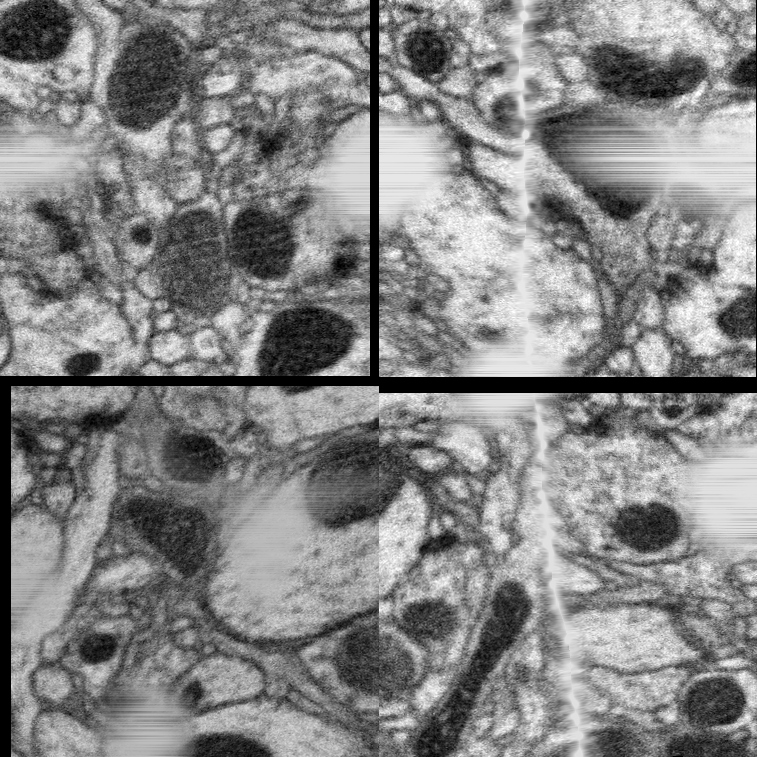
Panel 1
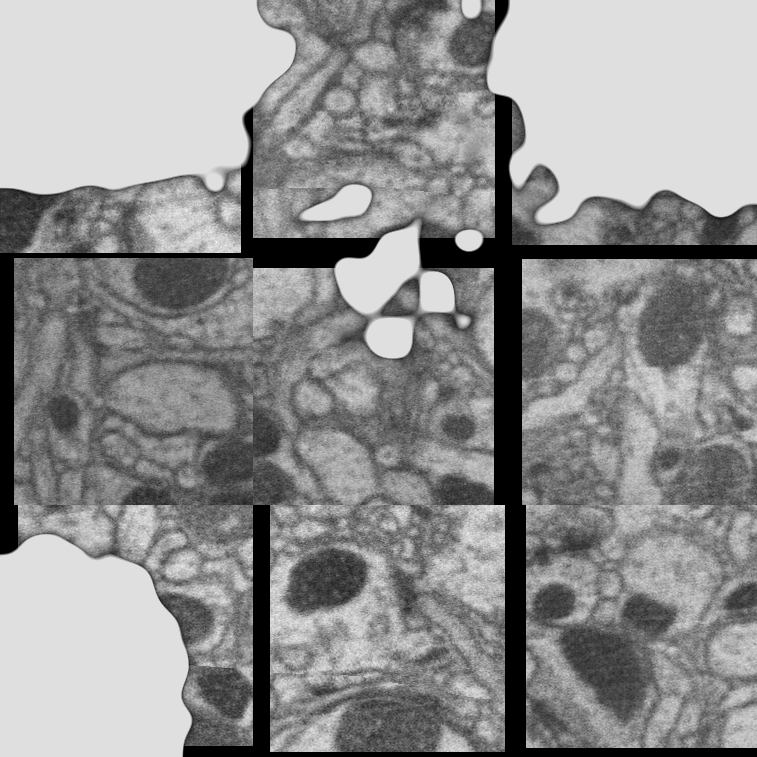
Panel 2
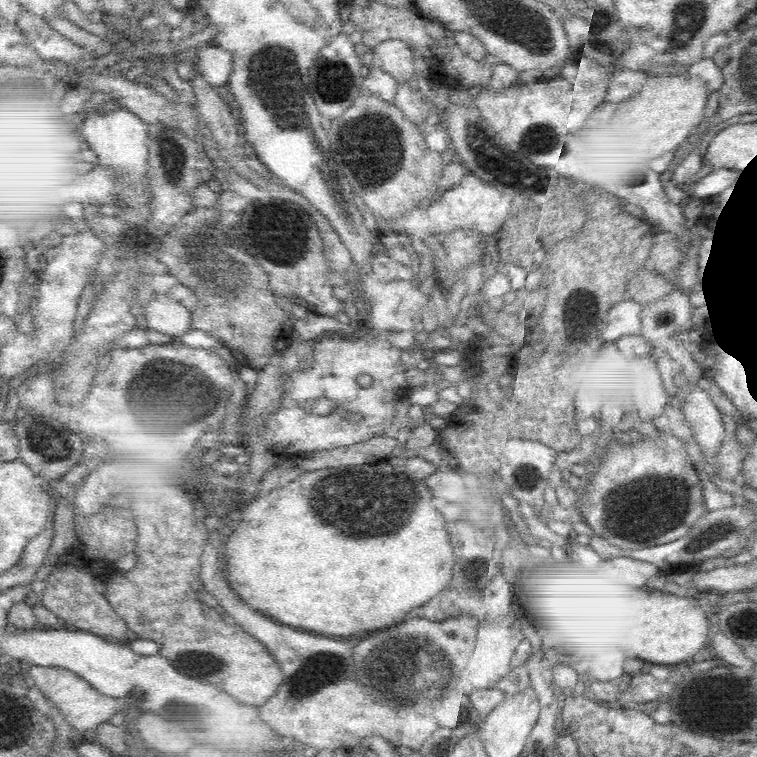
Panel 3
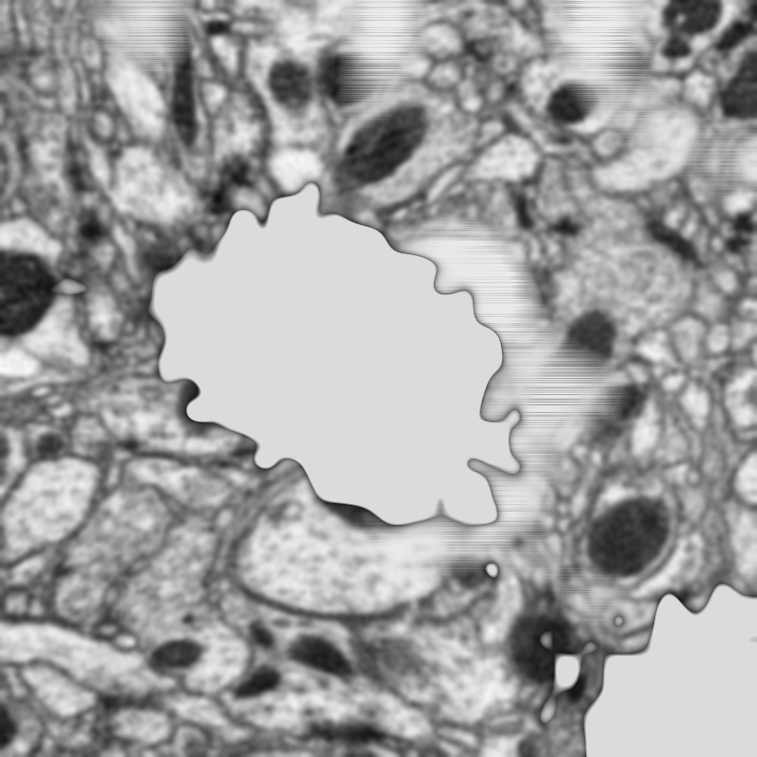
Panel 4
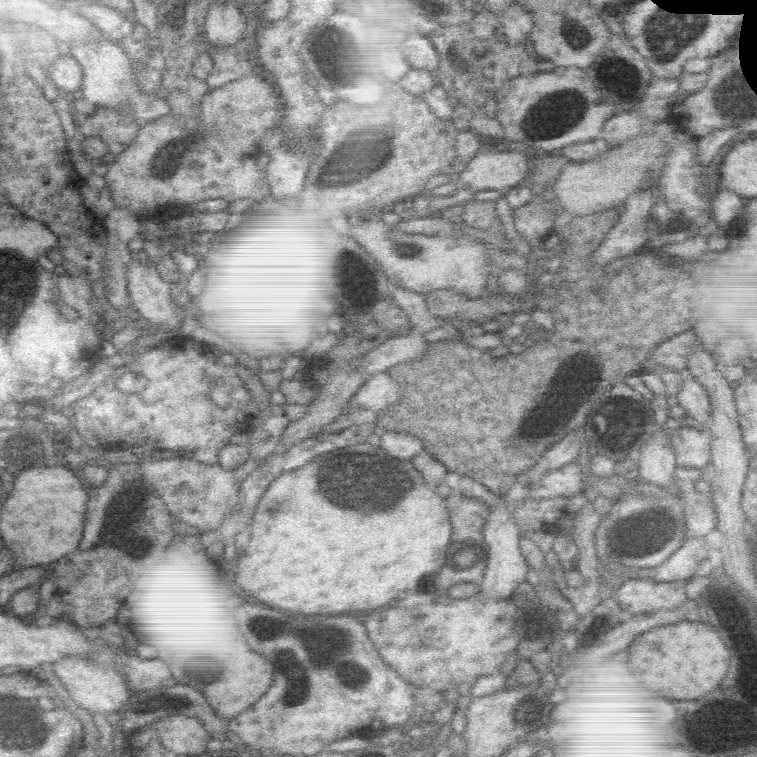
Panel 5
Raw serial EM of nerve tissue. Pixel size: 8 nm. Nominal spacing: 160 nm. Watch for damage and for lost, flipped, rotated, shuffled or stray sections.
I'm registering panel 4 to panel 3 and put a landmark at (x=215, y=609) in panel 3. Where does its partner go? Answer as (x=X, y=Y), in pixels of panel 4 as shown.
(x=208, y=594)

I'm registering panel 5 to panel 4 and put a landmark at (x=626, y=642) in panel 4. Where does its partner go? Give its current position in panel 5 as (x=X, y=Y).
(x=632, y=616)

